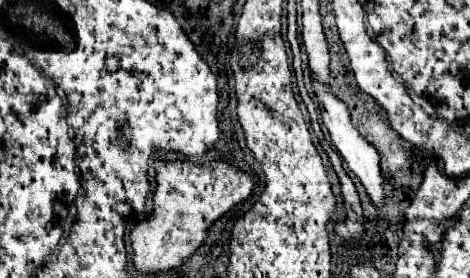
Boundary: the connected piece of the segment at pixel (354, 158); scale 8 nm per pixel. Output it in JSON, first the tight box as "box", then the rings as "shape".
{"box":[312,79,384,205],"shape":[[[312,79],[312,89],[314,89],[314,95],[316,95],[318,105],[320,105],[322,121],[324,121],[324,125],[326,125],[326,129],[330,131],[330,137],[332,137],[332,143],[334,143],[336,151],[338,151],[340,157],[346,161],[346,165],[350,167],[350,171],[354,171],[354,173],[360,177],[360,181],[362,181],[362,185],[366,187],[366,191],[368,191],[368,195],[372,197],[372,201],[374,201],[376,205],[382,205],[384,191],[382,191],[382,175],[380,175],[380,165],[378,165],[378,163],[380,163],[380,157],[378,157],[376,149],[374,149],[374,147],[360,135],[360,131],[352,125],[352,121],[350,121],[350,111],[348,111],[348,107],[346,107],[346,103],[340,101],[340,99],[332,93],[330,85],[324,87],[324,83],[316,83],[316,79]]]}

